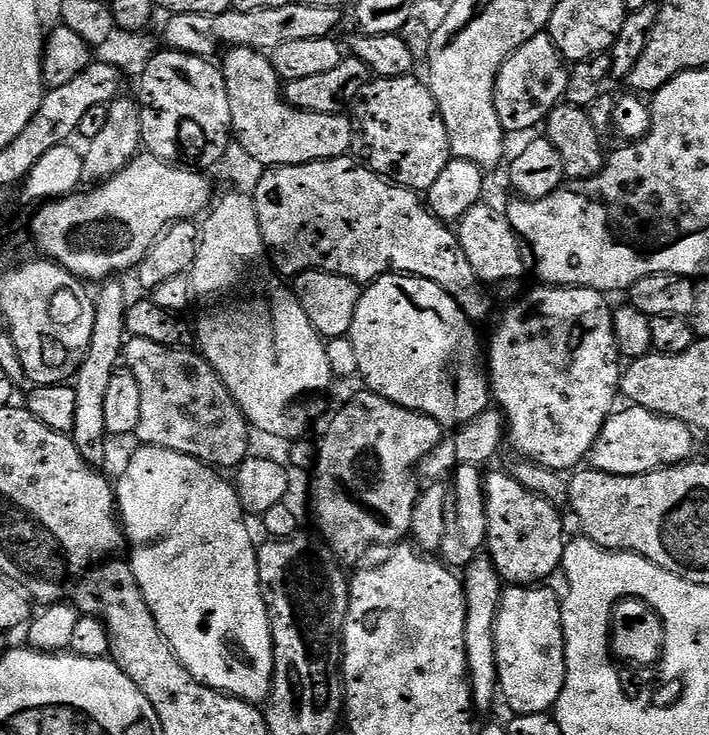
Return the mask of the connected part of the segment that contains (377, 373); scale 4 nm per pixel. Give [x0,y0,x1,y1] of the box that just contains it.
[350,276,493,429]

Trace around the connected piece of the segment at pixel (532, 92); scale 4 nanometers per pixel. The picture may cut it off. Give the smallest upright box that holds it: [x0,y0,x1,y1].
[494,34,569,133]

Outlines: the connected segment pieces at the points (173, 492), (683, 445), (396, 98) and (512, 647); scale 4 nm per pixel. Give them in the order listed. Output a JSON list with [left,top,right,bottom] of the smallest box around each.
[[115,447,274,705],[590,406,693,476],[358,75,453,194],[496,586,566,716]]

